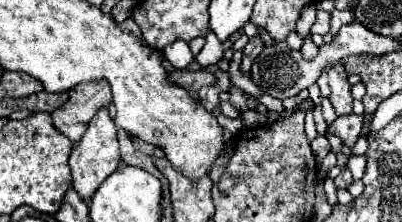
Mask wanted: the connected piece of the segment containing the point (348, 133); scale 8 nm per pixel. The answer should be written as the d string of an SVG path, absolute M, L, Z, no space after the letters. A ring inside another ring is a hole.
M356 113L340 115L334 123L330 123L330 125L328 125L328 133L330 133L330 135L340 137L344 145L354 147L356 139L360 137L362 125L364 125L364 117L362 117L362 115L356 115Z

